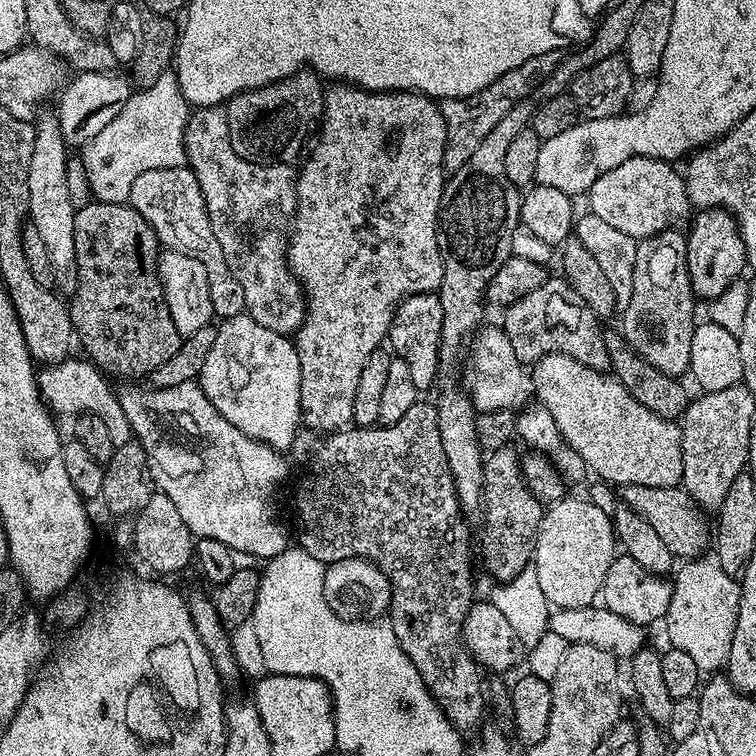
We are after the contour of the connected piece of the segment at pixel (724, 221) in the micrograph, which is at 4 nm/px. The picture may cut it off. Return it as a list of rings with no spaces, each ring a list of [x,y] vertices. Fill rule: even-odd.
[[[705,208],[697,211],[696,225],[686,232],[686,266],[692,295],[704,302],[717,300],[735,280],[741,279],[748,263],[746,246],[736,227],[736,218],[725,208]]]

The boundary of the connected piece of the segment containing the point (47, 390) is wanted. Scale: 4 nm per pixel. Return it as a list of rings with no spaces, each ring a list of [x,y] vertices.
[[[69,358],[61,364],[50,364],[41,367],[38,372],[40,394],[44,397],[44,403],[53,413],[71,417],[73,414],[87,414],[96,416],[102,422],[106,422],[106,430],[110,430],[110,438],[114,443],[125,444],[133,439],[130,423],[127,422],[120,405],[119,395],[108,385],[109,377],[101,372],[95,364],[87,359]]]

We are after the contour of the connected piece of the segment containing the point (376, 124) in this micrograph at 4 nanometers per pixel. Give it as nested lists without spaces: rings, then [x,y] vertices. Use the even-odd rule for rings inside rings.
[[[336,82],[331,87],[324,93],[324,118],[318,139],[311,145],[306,159],[299,165],[300,172],[298,168],[296,210],[292,214],[290,231],[286,236],[288,269],[300,281],[306,297],[304,321],[300,329],[294,333],[296,353],[302,370],[300,414],[303,427],[313,428],[314,431],[320,432],[319,434],[331,434],[352,424],[352,407],[354,393],[358,391],[358,377],[362,375],[362,366],[366,366],[366,358],[370,358],[370,354],[377,352],[385,343],[393,310],[407,296],[413,296],[419,292],[436,292],[444,273],[444,254],[440,251],[441,237],[438,235],[438,221],[440,199],[446,183],[444,170],[446,124],[444,115],[440,112],[440,104],[431,96],[424,96],[421,92],[367,92],[364,88],[347,82]]]

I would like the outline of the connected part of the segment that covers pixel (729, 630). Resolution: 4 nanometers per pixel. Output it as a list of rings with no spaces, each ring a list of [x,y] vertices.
[[[693,558],[681,563],[679,568],[675,573],[676,580],[671,581],[672,597],[666,617],[667,643],[678,650],[686,650],[701,673],[719,673],[728,663],[730,642],[738,618],[740,586],[737,577],[726,574],[714,558]]]

